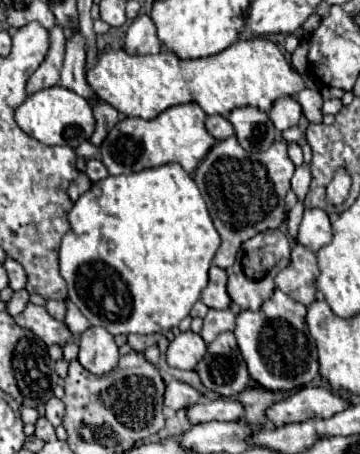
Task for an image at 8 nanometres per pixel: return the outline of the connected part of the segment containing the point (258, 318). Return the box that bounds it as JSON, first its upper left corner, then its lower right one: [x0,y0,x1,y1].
[235,290,317,392]

